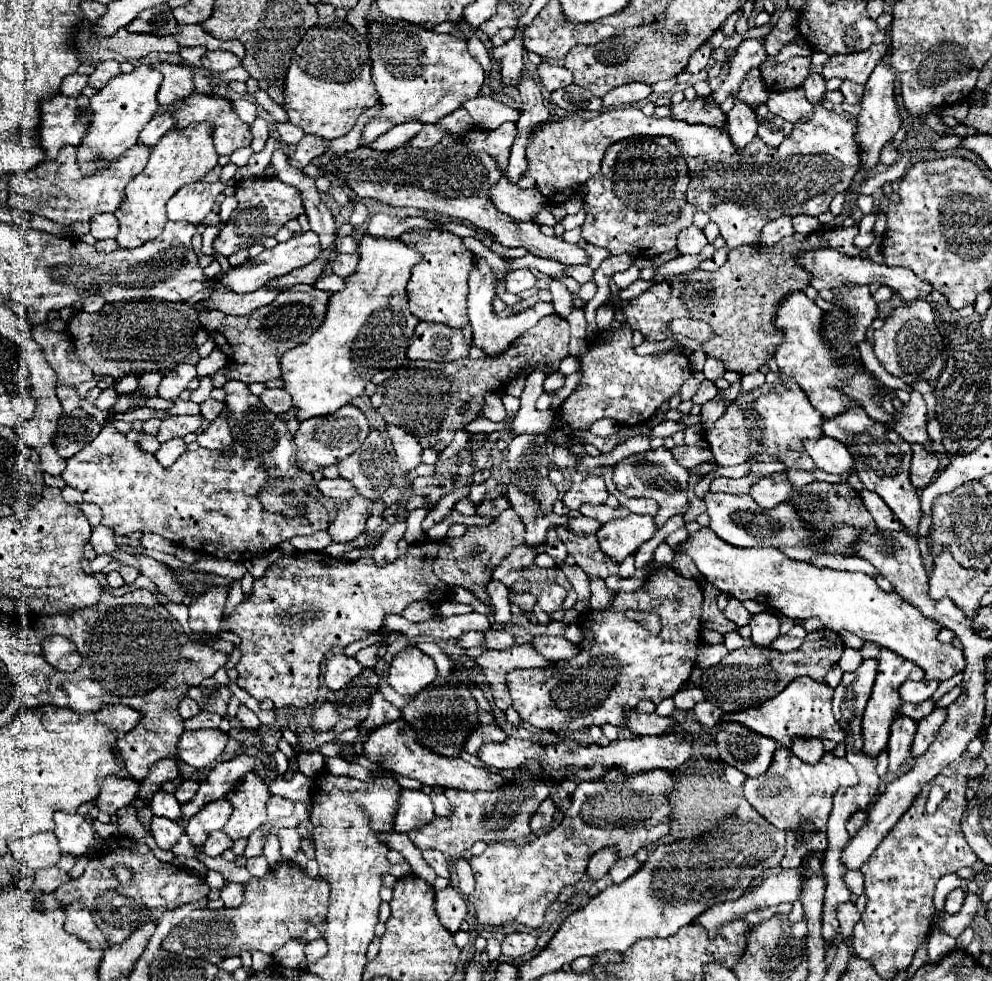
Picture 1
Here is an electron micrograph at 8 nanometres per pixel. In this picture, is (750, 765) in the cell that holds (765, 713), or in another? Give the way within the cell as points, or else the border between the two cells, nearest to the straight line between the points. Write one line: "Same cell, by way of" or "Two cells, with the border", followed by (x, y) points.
Two cells, with the border (734, 722), (743, 724), (750, 728), (750, 730), (762, 734), (762, 736), (769, 736), (775, 740), (775, 743), (779, 744), (779, 747)

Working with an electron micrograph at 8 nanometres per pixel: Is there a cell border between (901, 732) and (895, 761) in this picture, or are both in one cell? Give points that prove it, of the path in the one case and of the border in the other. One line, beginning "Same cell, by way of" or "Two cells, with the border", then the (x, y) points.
Same cell, by way of (901, 754)

